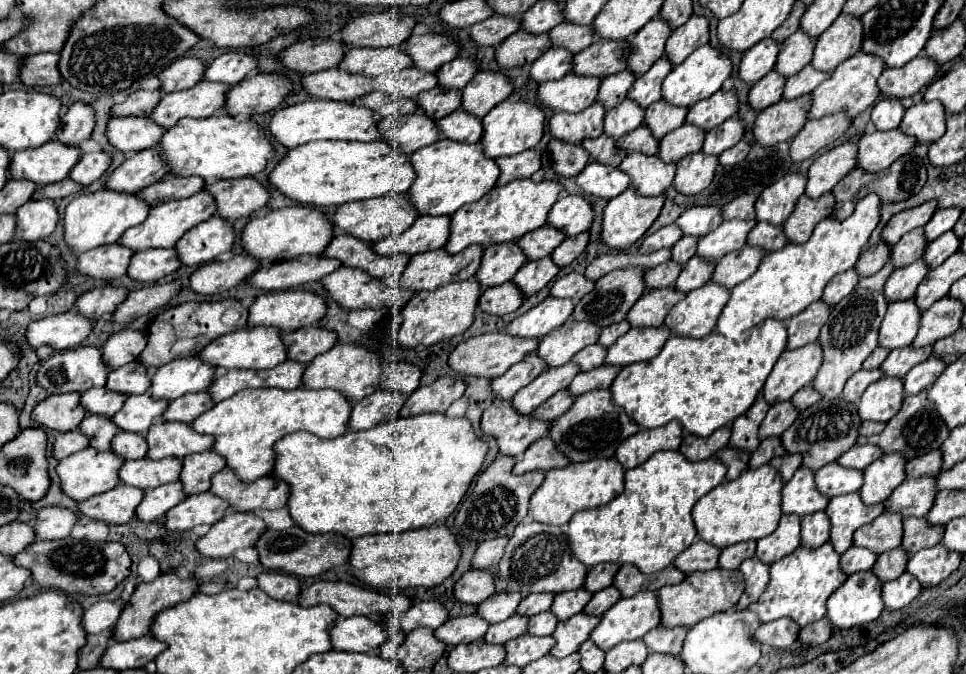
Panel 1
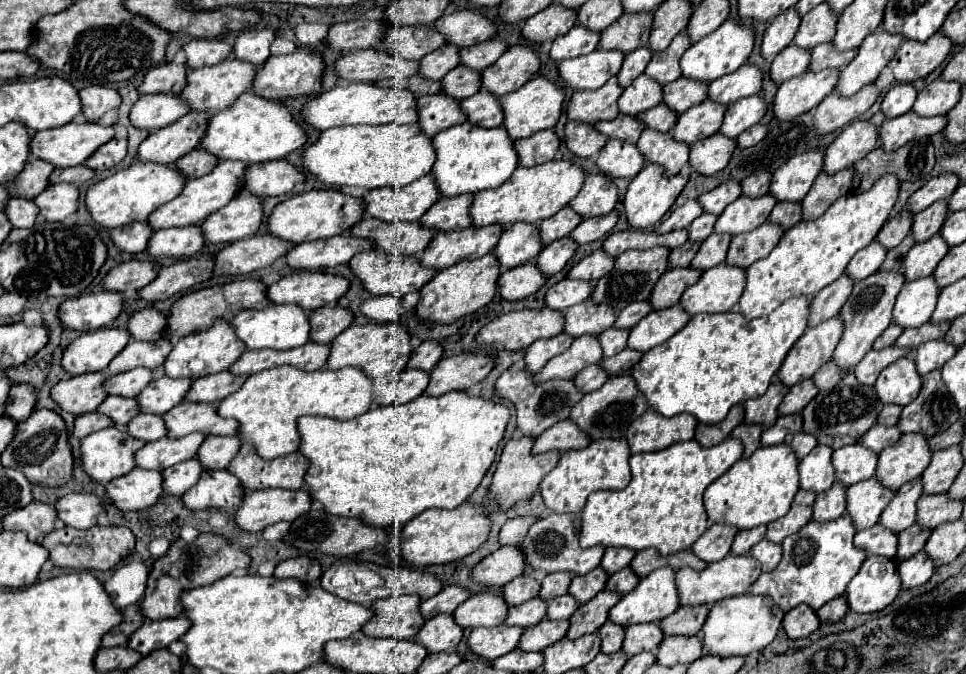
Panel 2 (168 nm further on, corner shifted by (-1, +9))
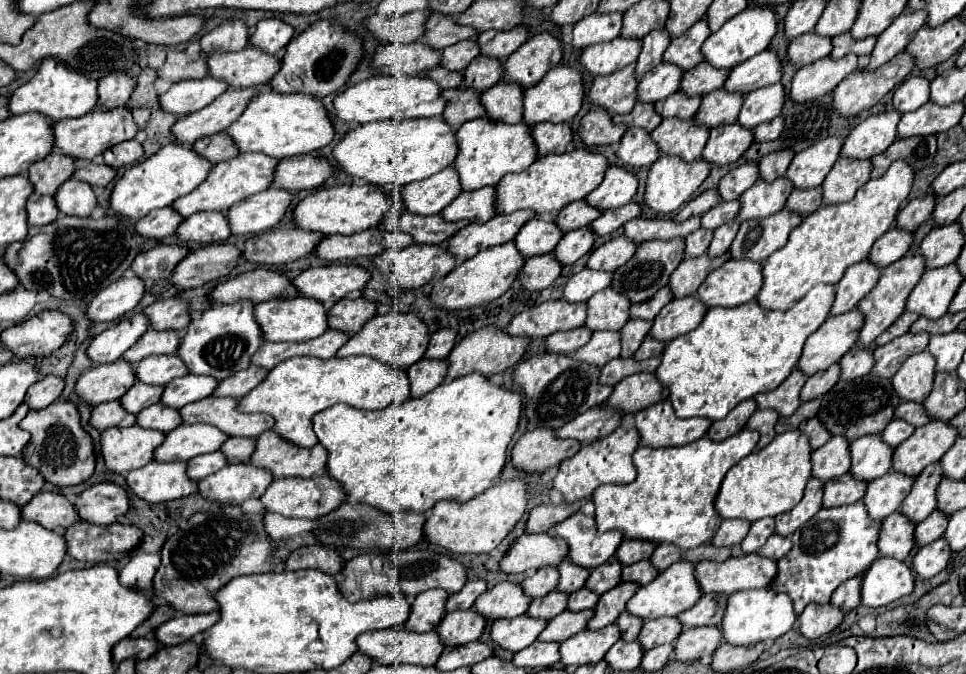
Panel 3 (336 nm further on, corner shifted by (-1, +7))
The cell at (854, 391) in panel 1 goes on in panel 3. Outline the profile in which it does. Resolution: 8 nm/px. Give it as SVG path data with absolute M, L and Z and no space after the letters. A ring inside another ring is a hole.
M907 332L901 338L891 340L885 346L879 346L875 350L875 366L873 366L873 374L881 376L881 378L893 378L895 372L901 368L903 360L907 360L909 356L925 350L929 344L929 334L927 332Z

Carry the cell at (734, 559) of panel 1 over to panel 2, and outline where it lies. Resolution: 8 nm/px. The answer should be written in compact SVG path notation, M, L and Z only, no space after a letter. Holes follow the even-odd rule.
M757 526L757 528L749 528L749 530L741 530L735 534L735 540L731 544L731 554L741 556L747 554L757 542L761 542L765 538L767 528L765 526Z

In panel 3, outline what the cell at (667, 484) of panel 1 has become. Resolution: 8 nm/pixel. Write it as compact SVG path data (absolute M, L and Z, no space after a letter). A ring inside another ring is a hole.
M741 430L723 442L713 442L705 436L697 442L673 448L639 446L633 454L637 478L627 486L601 486L593 494L597 534L623 530L629 540L641 538L657 544L667 542L681 550L711 542L722 521L715 510L721 482L731 466L755 450L757 442L759 432Z

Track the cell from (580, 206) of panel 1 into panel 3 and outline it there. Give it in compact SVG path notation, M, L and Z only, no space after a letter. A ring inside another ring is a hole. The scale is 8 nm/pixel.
M611 166L605 174L605 180L585 200L599 210L615 210L631 202L637 186L639 178L635 172L623 166Z

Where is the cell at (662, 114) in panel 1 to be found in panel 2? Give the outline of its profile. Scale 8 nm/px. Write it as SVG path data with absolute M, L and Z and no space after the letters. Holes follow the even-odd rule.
M679 78L663 88L663 104L675 114L683 114L691 106L701 104L707 98L707 84L705 82L691 82L689 78Z

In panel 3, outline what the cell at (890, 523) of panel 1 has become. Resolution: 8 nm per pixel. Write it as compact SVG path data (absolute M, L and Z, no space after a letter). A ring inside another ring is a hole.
M941 462L929 464L913 484L911 494L905 498L901 512L909 516L915 524L923 522L935 508L937 508L937 484L943 480L941 476Z

